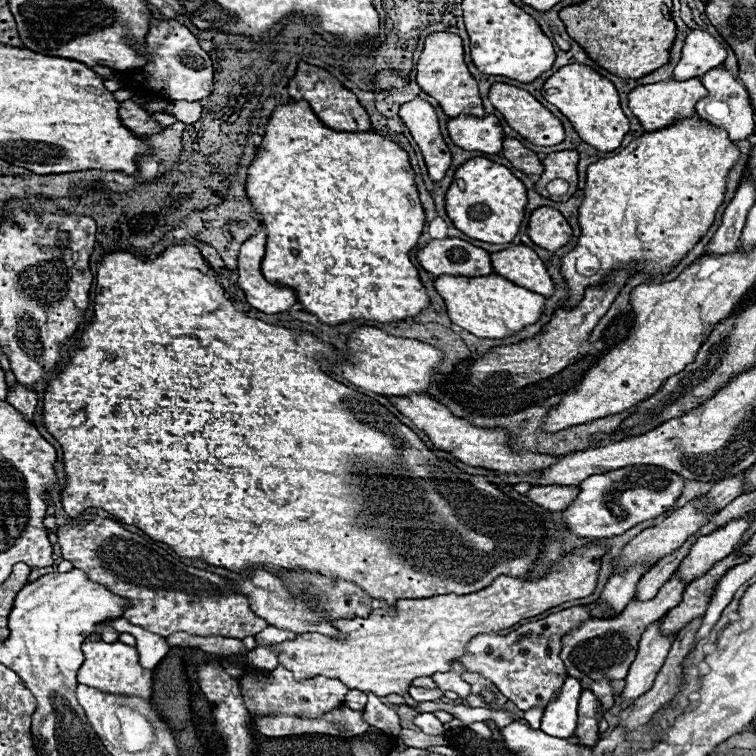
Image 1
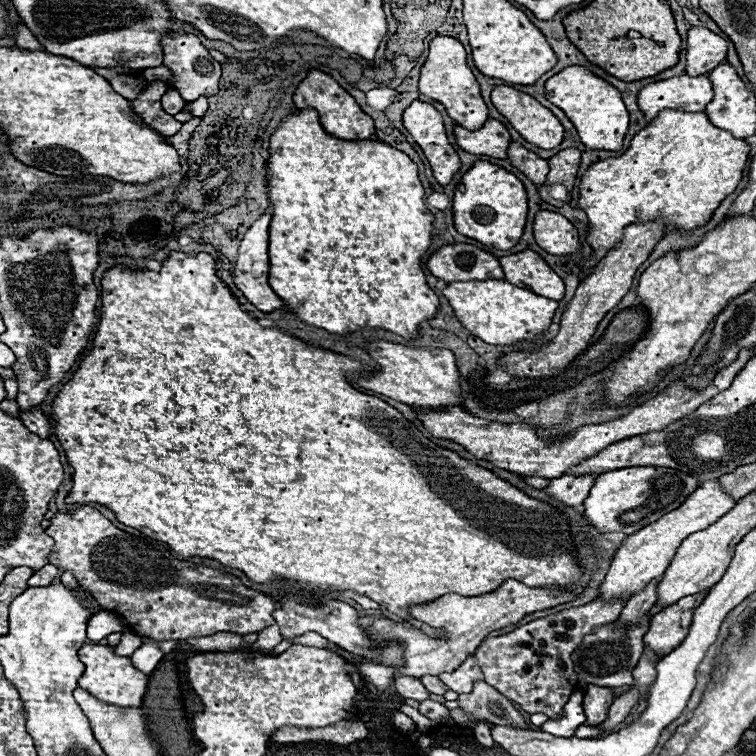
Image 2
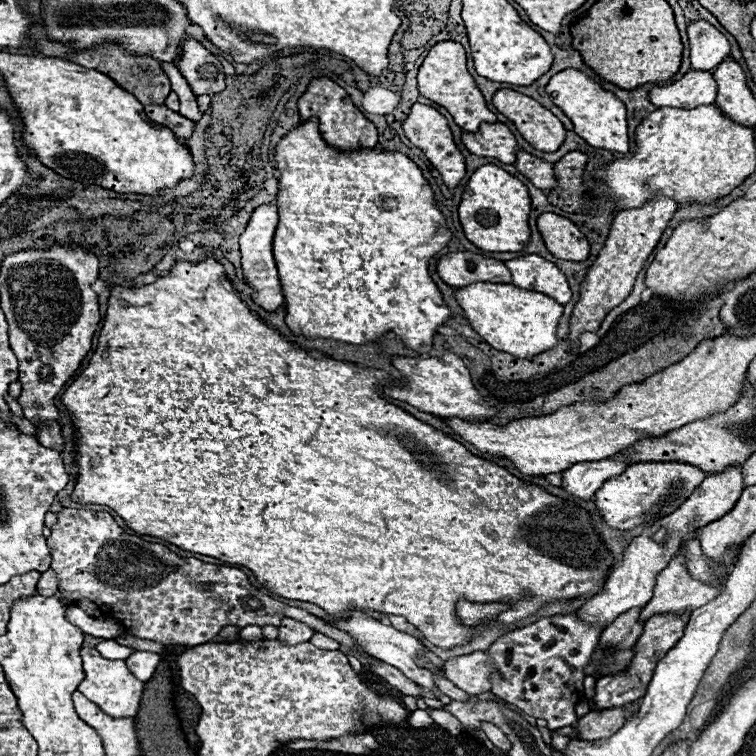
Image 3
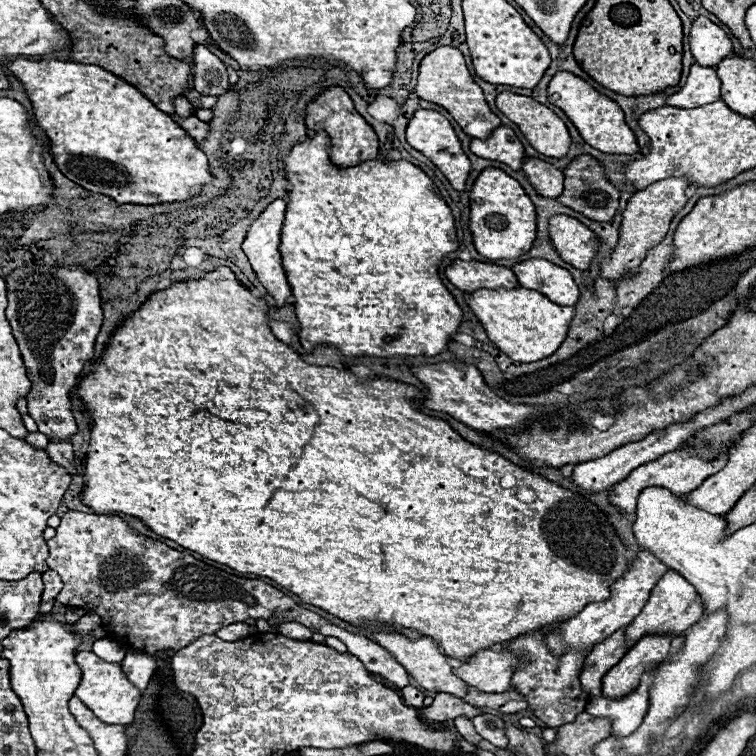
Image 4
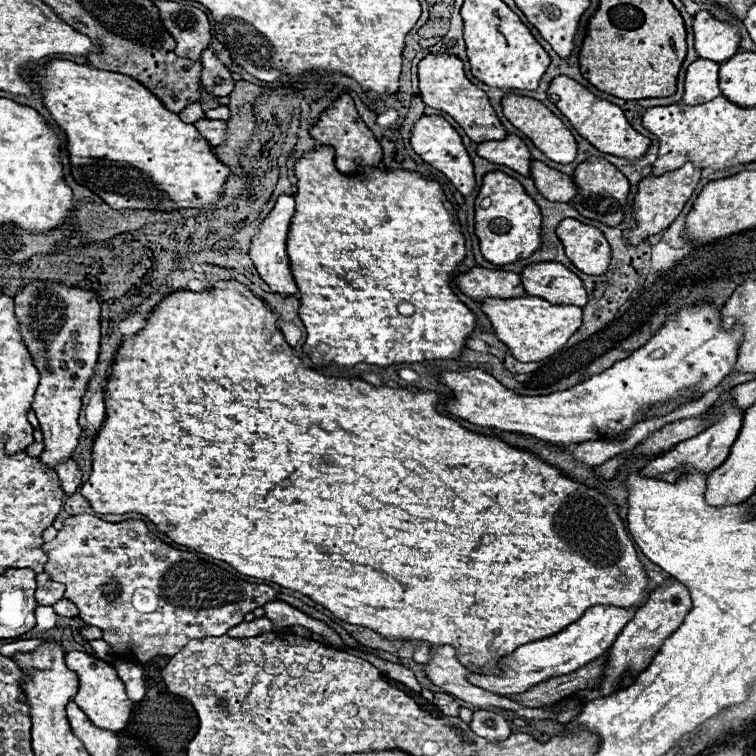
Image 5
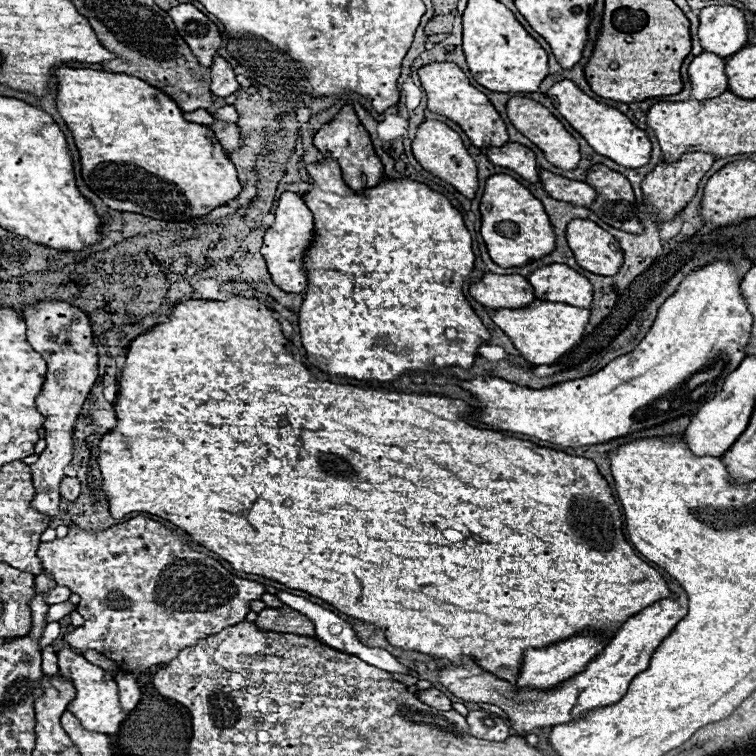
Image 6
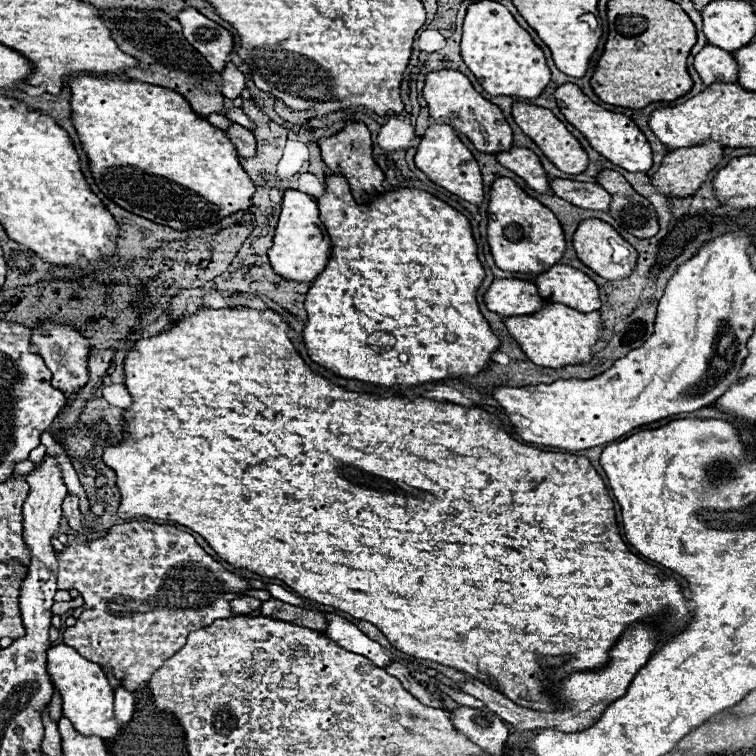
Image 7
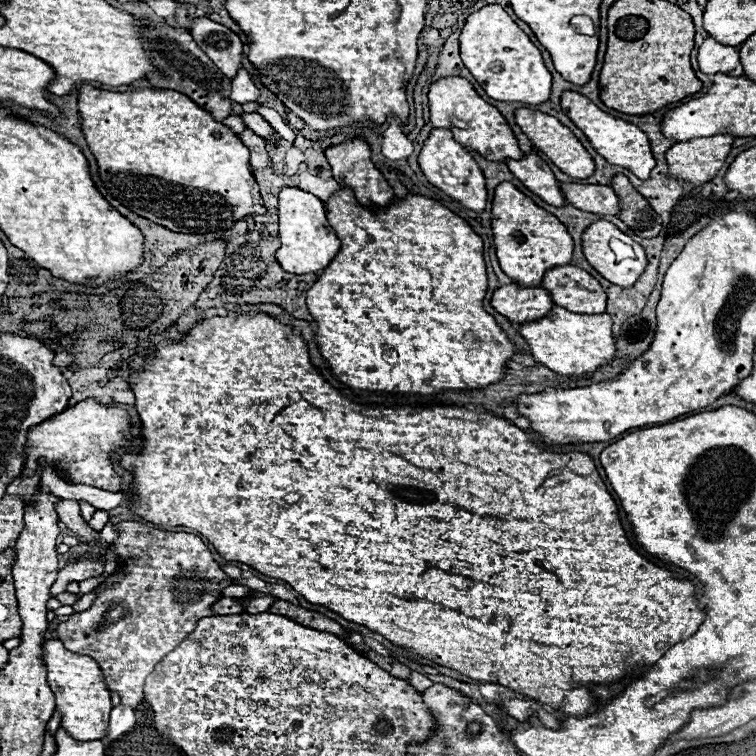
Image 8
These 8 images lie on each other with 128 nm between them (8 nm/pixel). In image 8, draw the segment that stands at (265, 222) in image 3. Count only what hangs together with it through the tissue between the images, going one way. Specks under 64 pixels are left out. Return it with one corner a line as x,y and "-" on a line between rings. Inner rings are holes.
284,188
278,194
280,202
280,232
278,238
282,246
276,252
278,264
290,274
316,274
324,270
332,258
340,252
340,240
326,220
326,208
320,198
300,188

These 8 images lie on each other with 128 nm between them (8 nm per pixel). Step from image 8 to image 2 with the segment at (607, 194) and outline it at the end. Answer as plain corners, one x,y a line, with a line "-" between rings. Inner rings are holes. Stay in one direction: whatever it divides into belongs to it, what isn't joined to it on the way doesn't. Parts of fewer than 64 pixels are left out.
510,142
510,146
508,146
508,160
524,176
528,176
534,184
542,184
542,180
546,180
548,160
544,160
538,154
526,150
524,146
520,146
516,142

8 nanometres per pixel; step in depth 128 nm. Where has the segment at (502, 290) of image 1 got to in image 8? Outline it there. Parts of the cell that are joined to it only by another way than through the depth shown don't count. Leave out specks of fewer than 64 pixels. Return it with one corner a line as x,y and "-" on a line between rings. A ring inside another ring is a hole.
554,306
544,318
514,326
528,342
538,364
558,374
586,374
604,366
614,358
612,318
608,314
574,314
562,306

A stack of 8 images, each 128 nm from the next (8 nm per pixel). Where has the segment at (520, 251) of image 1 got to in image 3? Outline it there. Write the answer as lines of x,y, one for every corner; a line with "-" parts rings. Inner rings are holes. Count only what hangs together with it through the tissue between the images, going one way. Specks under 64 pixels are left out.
526,254
504,262
512,272
512,284
524,290
542,292
560,304
570,302
572,292
566,276
548,260
538,254

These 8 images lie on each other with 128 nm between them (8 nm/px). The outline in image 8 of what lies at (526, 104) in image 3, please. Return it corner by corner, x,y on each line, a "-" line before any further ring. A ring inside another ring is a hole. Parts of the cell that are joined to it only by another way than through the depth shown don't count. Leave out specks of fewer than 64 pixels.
518,108
514,112
514,118
516,118
516,124
522,128
522,132
532,140
532,144
536,148
540,148
564,174
568,174
572,178
588,178
588,176
594,174
592,156
584,150
584,146
570,132
570,128
566,128
560,120
556,120
550,114
538,112
538,110
530,110
530,108

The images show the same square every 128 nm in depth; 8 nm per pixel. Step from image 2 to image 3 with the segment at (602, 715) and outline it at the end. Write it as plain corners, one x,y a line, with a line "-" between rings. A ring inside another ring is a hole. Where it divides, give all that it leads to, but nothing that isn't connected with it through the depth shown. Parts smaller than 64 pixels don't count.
684,612
684,614
662,614
662,616
652,616
652,618
646,620
644,634
636,642
636,656
630,664
630,670
626,670
622,676
608,676
608,678
600,678
596,682
596,688
594,688
596,694
592,698
596,710
606,710
606,708
612,708
612,706
624,706
624,704
634,702
634,700
644,696
646,684
650,682
652,672
654,672
654,664
662,656
666,656
666,652
670,648
674,648
674,644
682,638
688,616
690,616
688,612

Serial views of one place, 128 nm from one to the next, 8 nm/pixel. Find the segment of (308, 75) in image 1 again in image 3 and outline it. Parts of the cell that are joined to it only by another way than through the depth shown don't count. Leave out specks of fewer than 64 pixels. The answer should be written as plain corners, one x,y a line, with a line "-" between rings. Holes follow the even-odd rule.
314,78
308,84
306,92
298,100
298,112
300,112
302,120
316,116
320,120
322,138
334,148
356,150
356,148
374,148
376,146
376,140
378,140
376,126
352,104
346,90
342,86
338,86
336,82
332,82
330,78

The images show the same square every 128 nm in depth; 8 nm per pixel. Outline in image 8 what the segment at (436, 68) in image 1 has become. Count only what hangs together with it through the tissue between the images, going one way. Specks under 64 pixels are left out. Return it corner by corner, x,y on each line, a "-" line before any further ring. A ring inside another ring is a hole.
446,76
430,84
428,90
428,100
430,100
430,122
434,128
448,128
454,134
454,140
460,144
474,148
478,154
482,154
486,160
492,162
504,162
506,158
522,158
522,150
518,148
518,142
512,134
512,128
504,120
504,116
488,102
484,102
472,84
462,78
462,76
-
450,116
456,116
466,122
466,128
456,128
450,122

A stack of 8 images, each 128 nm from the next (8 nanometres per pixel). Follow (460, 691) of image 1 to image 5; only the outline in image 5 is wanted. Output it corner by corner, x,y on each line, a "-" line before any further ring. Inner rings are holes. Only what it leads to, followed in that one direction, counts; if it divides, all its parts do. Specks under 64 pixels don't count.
594,606
588,608
584,612
584,616
580,620
576,620
574,624
570,624
568,628
564,628
558,634
552,634
548,638
536,640
536,642
528,642
520,648
516,648
510,656
504,656
498,660
498,674
470,674
470,682
478,688
484,688
488,692
494,694
520,694
526,692
528,688
554,678
554,676
564,676
570,674
578,668
582,668
584,664
596,660
598,656
602,656
612,642
616,640
616,636
622,632
622,628
634,618
636,610
632,608
618,608
618,606

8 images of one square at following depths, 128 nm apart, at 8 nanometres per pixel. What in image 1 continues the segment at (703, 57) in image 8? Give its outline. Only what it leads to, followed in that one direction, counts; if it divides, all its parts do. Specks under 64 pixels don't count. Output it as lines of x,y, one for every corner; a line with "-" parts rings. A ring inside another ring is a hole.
692,78
686,82
666,80
666,82
636,86
628,98
630,98
630,110
640,120
644,132
656,132
678,122
680,118
694,116
694,104
704,96
706,96
706,88
702,86
700,78

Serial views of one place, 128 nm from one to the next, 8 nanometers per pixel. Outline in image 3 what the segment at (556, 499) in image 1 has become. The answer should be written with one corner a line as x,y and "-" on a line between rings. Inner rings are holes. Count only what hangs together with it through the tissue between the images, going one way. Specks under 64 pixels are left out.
600,460
594,464
574,464
562,472
562,488
576,498
590,500
594,492
610,478
618,476
628,468
630,462
624,460

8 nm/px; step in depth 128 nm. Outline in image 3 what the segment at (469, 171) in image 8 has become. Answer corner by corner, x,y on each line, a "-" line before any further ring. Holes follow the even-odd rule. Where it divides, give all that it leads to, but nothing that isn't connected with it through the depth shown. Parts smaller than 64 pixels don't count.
416,102
410,108
410,114
406,116
406,120
404,120
402,126
404,126
406,138
426,154
426,158
432,162
432,166
440,172
444,184
448,188
454,188
462,180
462,176
464,176
464,156
460,154
460,150
456,148
456,144
452,140
452,132
448,128
446,118
436,108

